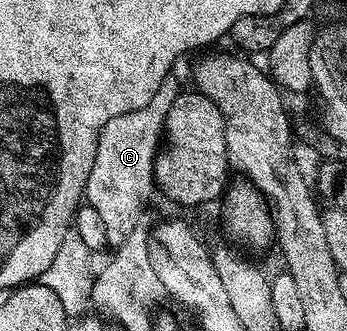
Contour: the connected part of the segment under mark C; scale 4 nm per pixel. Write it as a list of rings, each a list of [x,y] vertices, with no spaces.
[[[152,104],[117,115],[107,122],[97,143],[96,160],[92,174],[88,176],[85,198],[103,220],[106,240],[115,250],[141,224],[143,208],[155,189],[157,144],[163,136],[163,116],[157,107]]]

